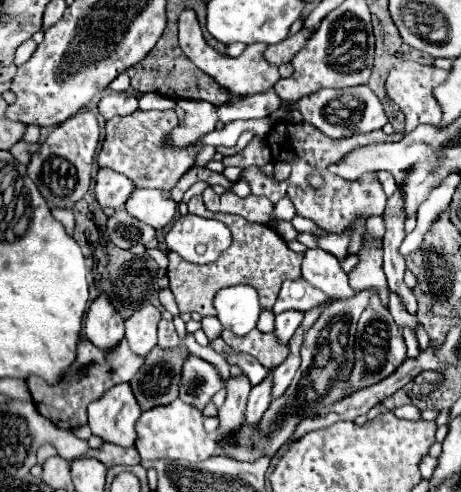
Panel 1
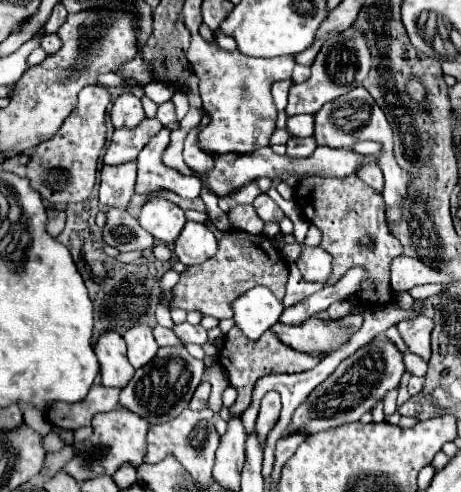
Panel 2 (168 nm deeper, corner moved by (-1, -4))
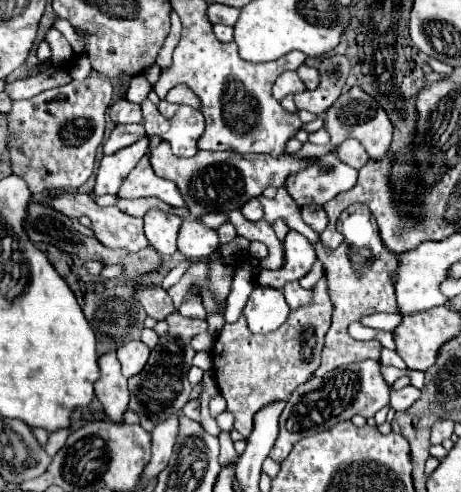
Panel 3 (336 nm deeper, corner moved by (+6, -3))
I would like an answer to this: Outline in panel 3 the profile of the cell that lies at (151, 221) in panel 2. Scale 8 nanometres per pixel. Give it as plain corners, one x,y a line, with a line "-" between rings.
151,209
145,213
145,235
149,243
161,255
173,255
177,251
177,231
181,227
181,217
165,213
161,209

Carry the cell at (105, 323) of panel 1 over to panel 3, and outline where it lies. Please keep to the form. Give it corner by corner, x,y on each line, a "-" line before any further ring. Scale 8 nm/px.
115,351
105,353
99,357
101,377
95,383
95,395
103,405
103,411
109,415
111,421
121,423
121,415
129,403
127,379
121,375
121,365
115,357

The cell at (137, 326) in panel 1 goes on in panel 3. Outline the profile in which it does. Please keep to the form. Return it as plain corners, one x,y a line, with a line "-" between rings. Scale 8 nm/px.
133,339
117,349
117,359
127,379
137,375
145,367
147,357
149,357
149,347
145,347
145,343
141,343
139,339

